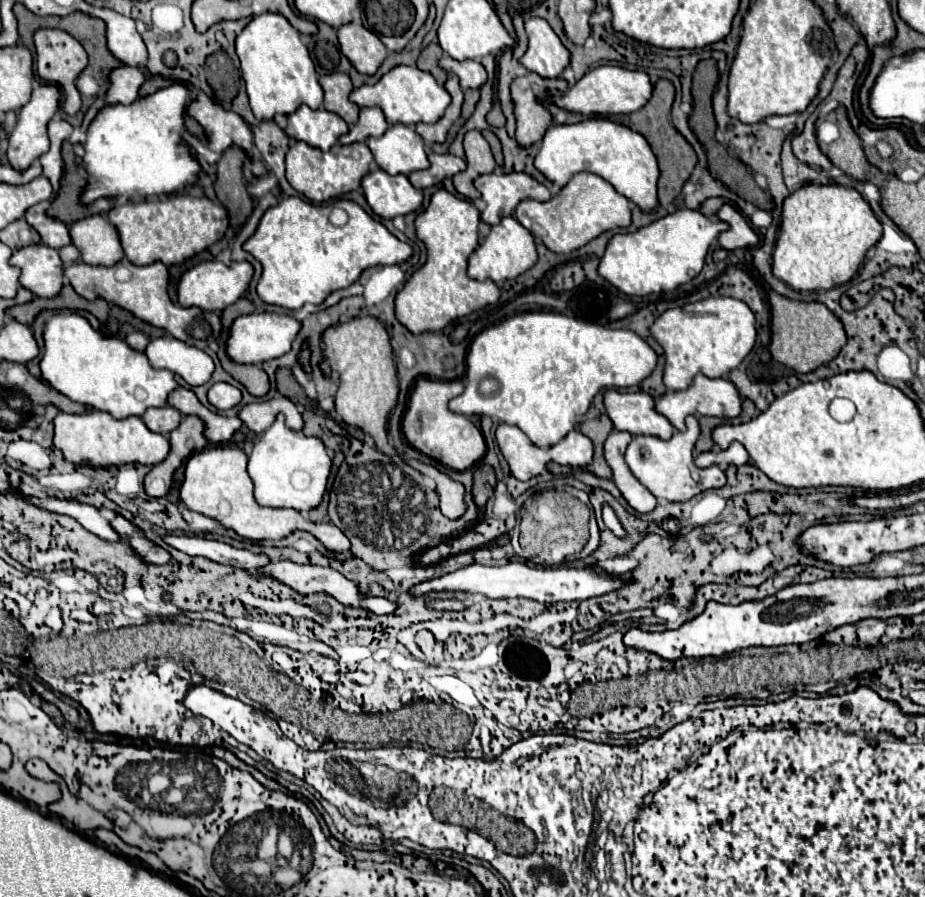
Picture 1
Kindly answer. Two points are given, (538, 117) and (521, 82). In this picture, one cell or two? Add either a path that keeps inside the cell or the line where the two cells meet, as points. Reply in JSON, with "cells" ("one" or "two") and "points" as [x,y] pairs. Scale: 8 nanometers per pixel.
{"cells":"one","points":[[525,100]]}

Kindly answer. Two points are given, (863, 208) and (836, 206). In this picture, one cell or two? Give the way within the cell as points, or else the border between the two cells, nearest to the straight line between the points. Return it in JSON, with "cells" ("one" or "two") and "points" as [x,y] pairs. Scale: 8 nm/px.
{"cells":"one","points":[[850,213]]}

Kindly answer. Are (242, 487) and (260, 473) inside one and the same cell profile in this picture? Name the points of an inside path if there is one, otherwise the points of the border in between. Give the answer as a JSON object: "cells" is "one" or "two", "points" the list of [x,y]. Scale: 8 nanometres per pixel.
{"cells":"two","points":[[247,458],[247,472],[250,479],[252,479],[253,494],[258,505],[274,509],[290,508],[306,515]]}

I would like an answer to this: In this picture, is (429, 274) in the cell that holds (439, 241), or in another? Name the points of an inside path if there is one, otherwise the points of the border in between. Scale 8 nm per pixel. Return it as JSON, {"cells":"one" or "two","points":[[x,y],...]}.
{"cells":"one","points":[[431,258]]}

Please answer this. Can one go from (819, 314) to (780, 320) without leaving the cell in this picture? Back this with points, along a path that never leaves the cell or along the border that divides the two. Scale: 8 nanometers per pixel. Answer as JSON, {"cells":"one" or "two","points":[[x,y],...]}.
{"cells":"one","points":[[816,318]]}

